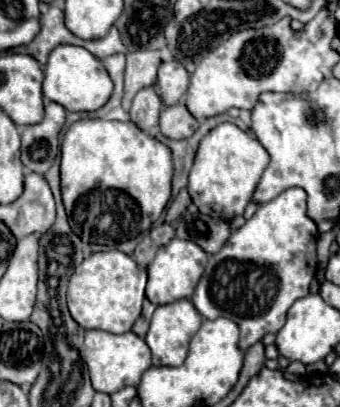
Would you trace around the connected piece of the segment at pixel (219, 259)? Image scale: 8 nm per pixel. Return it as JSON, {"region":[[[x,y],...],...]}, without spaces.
{"region":[[[300,187],[286,189],[272,201],[262,203],[258,211],[246,221],[246,225],[236,229],[218,253],[210,255],[204,275],[200,277],[190,301],[194,303],[198,313],[204,315],[206,319],[226,317],[236,321],[236,325],[240,327],[240,349],[246,351],[248,347],[258,343],[266,333],[278,333],[280,325],[284,325],[286,321],[286,311],[290,309],[290,305],[296,299],[310,293],[308,287],[318,267],[316,237],[318,237],[316,223],[306,213],[304,189]]]}

